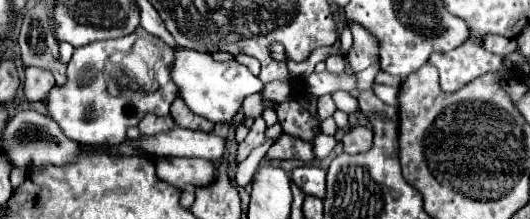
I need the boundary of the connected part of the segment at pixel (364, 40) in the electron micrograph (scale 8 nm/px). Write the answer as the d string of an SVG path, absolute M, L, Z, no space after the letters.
M353 24L349 26L353 32L353 48L347 54L347 62L349 68L357 74L361 70L365 70L371 64L379 63L379 48L377 48L377 40L373 40L371 34L367 34L361 26Z

